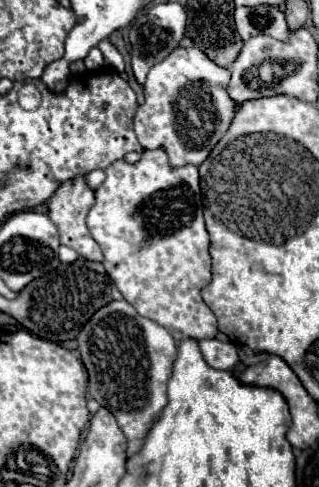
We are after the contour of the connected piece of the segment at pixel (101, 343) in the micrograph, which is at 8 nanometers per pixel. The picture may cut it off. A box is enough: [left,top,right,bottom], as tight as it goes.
[77,299,177,457]

